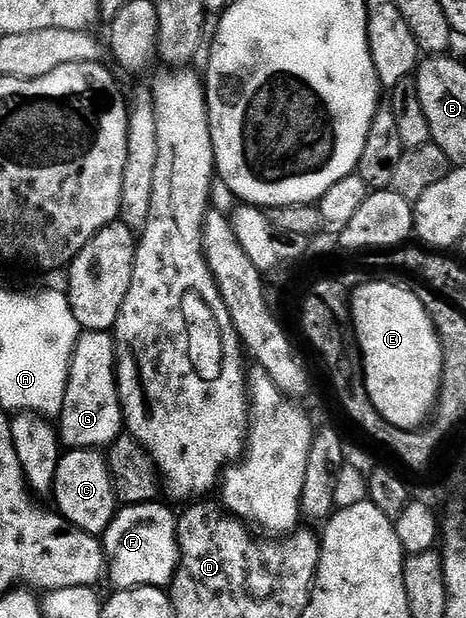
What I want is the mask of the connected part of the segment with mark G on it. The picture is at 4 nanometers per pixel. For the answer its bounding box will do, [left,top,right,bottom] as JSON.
[57,331,125,450]

